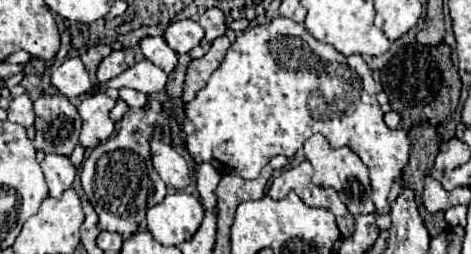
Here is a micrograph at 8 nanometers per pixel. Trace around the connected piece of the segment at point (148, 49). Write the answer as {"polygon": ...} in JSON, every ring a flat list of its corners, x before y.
{"polygon":[[145,37,141,39,139,45,143,55,157,67,161,67,165,73,171,73,173,67,177,65,177,53,165,43,163,37]]}

